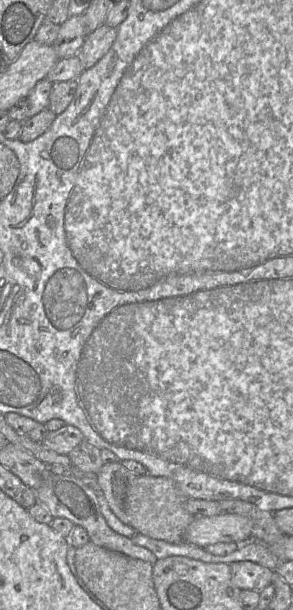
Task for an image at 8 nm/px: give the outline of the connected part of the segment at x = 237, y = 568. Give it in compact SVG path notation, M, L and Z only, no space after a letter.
M239 561L229 564L231 568L232 581L241 590L262 591L272 583L273 573L252 561Z

